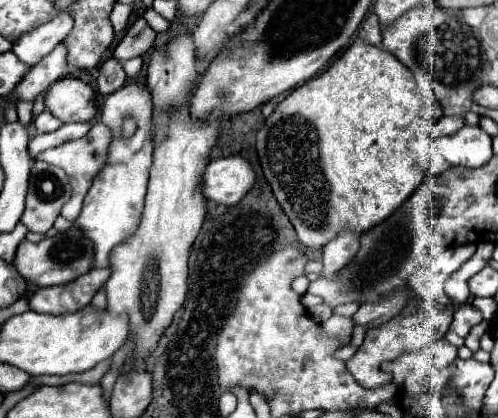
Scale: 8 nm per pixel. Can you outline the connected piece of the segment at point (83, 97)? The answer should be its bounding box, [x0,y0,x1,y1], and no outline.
[45,77,97,123]

